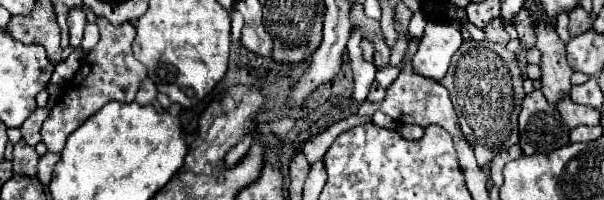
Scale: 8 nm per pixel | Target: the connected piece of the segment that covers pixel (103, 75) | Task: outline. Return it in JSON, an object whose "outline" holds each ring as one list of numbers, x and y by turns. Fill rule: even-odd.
{"outline":[[98,19,96,25,100,27,100,41,98,45,84,57,84,63,74,77,68,81,58,105,50,111,48,119,42,125,42,141,46,143,48,151,60,153,64,149,66,137,76,131,86,119,90,119,96,111,100,111,106,103,110,101,120,101,120,103,132,103,136,91,140,89,140,83,146,79,146,67,138,63,132,55,132,41,136,37,134,25,124,23,122,27,114,27,106,23,106,19]]}

